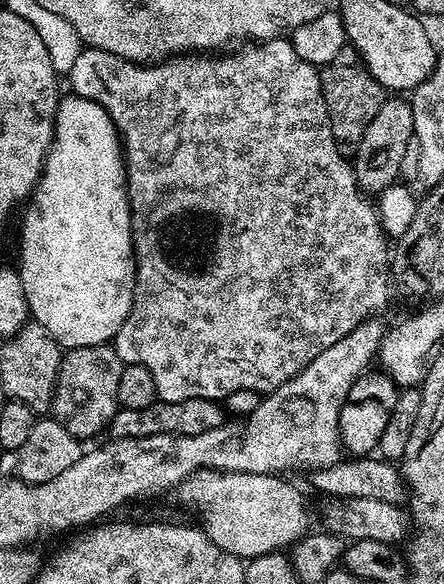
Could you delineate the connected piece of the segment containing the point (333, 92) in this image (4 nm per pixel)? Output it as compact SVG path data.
M346 46L342 52L334 58L330 64L320 69L321 93L327 106L329 115L329 129L338 145L356 146L363 138L363 130L371 126L371 118L379 114L379 106L383 99L383 89L365 65L361 62L356 50L352 46Z

